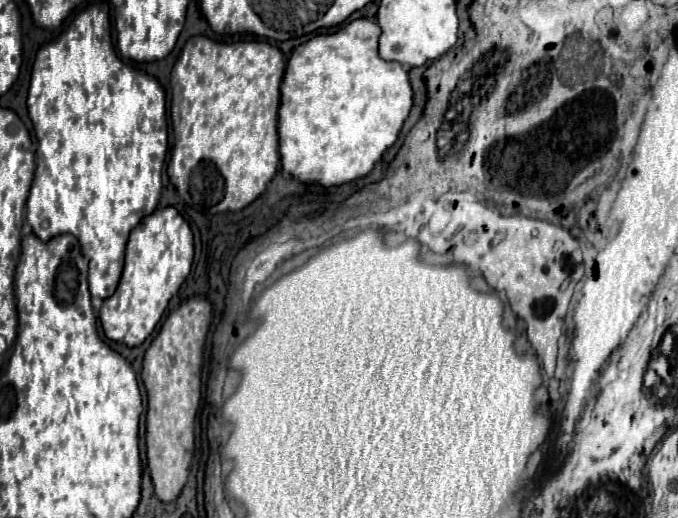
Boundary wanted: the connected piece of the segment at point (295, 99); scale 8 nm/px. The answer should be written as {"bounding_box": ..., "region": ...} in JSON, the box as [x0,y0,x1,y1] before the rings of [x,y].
{"bounding_box":[278,18,412,188],"region":[[[362,18],[334,34],[316,36],[292,52],[280,88],[278,110],[280,160],[282,168],[292,178],[324,188],[342,186],[370,174],[382,154],[398,140],[402,124],[412,108],[412,88],[404,66],[378,56],[378,38],[380,26]]]}

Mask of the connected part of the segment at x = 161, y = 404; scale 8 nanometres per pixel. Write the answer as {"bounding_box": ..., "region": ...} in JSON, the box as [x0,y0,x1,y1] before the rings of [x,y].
{"bounding_box":[142,298,212,502],"region":[[[190,298],[172,310],[164,320],[158,336],[152,340],[144,356],[142,382],[148,394],[146,416],[146,448],[148,468],[156,496],[162,502],[178,498],[188,478],[188,468],[194,454],[194,418],[200,404],[200,370],[202,350],[212,318],[212,304],[206,298]]]}

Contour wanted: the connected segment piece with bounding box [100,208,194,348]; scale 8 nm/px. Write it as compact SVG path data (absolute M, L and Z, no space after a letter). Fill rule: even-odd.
M174 208L156 210L144 218L130 234L120 284L112 298L104 300L100 310L100 322L106 338L124 342L128 348L140 346L154 332L170 298L180 290L182 282L190 274L192 258L192 230Z

